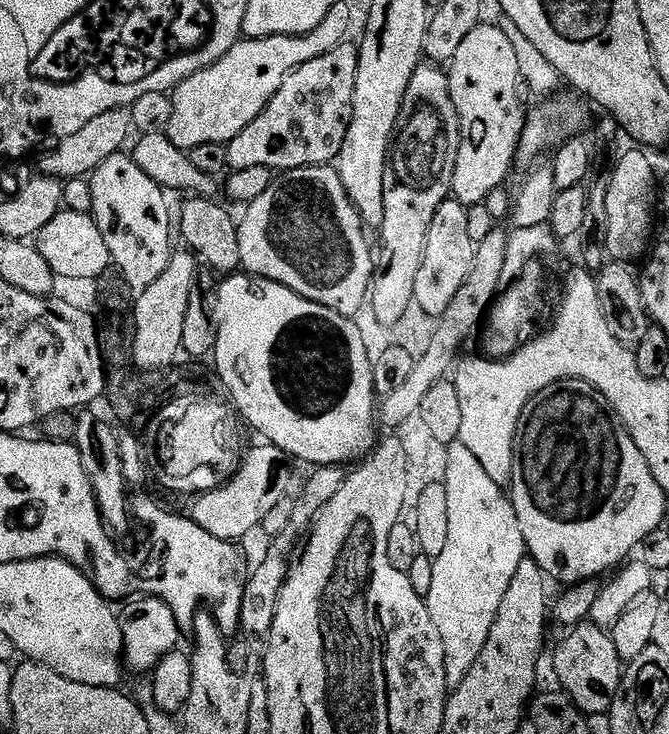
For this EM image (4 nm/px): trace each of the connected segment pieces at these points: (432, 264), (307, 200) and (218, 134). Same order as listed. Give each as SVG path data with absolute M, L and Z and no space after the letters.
M449 198L438 206L434 222L430 226L430 238L426 238L426 254L422 258L422 270L418 270L418 282L414 282L414 301L431 318L438 318L454 302L454 294L462 287L462 282L472 269L478 240L472 236L468 221L468 208L455 198Z
M317 166L315 168L298 168L295 169L294 176L296 180L288 180L285 184L280 182L273 182L270 187L262 194L258 194L258 198L247 201L244 212L244 217L239 217L238 227L240 233L238 234L238 250L240 251L240 263L243 271L250 276L261 276L264 280L273 280L282 286L286 286L291 292L296 292L302 298L318 302L327 308L333 308L338 314L355 318L360 311L365 311L366 301L370 296L370 289L372 287L372 278L374 275L374 267L372 268L372 248L368 245L368 236L366 225L363 216L360 215L359 209L356 208L356 203L348 197L346 186L342 182L339 171L332 166Z
M338 2L322 18L322 22L312 32L307 32L305 36L267 36L264 40L250 40L241 38L236 45L229 50L218 62L214 62L206 70L186 78L171 93L171 100L174 106L174 114L167 126L168 137L174 142L174 146L191 150L200 144L218 144L225 139L224 132L237 136L262 114L262 110L278 94L282 82L298 66L334 50L339 44L345 43L348 27L352 24L352 8L344 2Z

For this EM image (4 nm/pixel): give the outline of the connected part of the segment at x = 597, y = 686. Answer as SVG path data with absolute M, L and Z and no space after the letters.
M585 622L576 625L565 636L568 637L552 656L552 668L560 679L559 687L589 717L611 713L612 699L619 692L622 679L622 661L611 635L597 624Z

